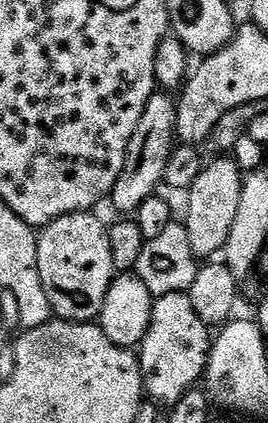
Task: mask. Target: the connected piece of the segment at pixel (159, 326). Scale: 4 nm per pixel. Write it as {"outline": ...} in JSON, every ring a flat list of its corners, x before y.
{"outline":[[187,293,161,294,153,301,150,328,138,347,147,393,160,404,174,404,208,368,210,327,203,322]]}

